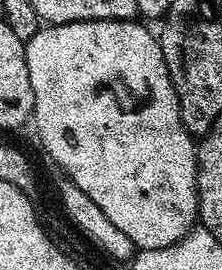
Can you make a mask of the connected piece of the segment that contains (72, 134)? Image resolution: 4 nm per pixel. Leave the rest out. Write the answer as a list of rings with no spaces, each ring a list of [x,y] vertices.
[[[100,19],[99,21],[75,21],[74,23],[55,23],[42,26],[25,43],[25,60],[27,73],[31,77],[31,93],[33,94],[32,122],[37,122],[37,135],[45,146],[45,151],[66,171],[68,182],[79,185],[103,213],[107,213],[107,221],[111,221],[121,232],[131,237],[134,248],[163,249],[167,245],[175,245],[198,222],[197,213],[197,148],[194,136],[183,125],[179,97],[175,93],[175,85],[169,76],[167,61],[163,57],[160,38],[153,35],[145,27],[146,24],[133,19]]]

